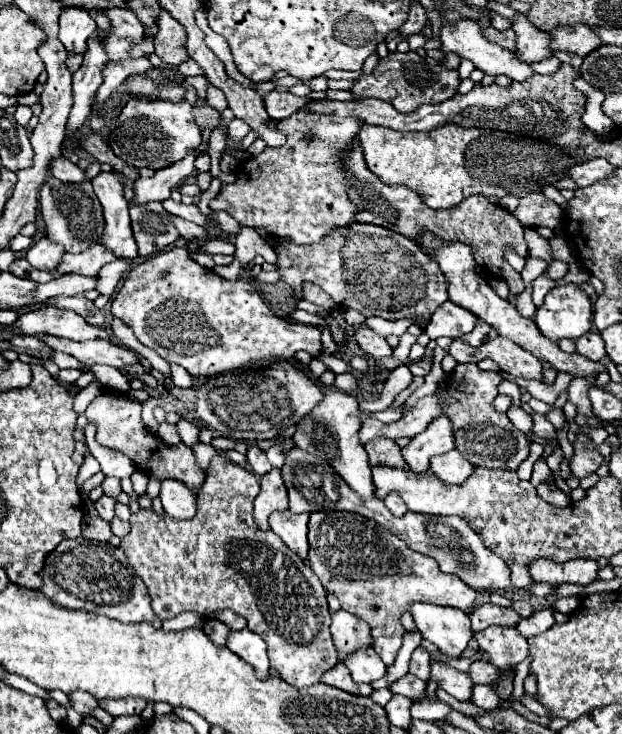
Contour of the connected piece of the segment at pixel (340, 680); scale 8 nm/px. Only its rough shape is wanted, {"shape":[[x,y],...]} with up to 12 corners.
{"shape":[[338,663],[322,675],[322,683],[370,697],[370,685],[354,683],[346,665]]}

